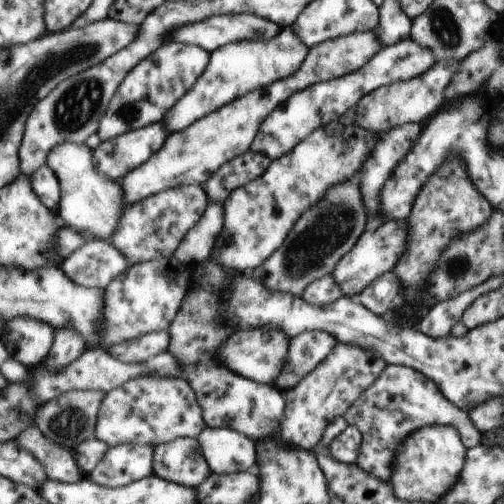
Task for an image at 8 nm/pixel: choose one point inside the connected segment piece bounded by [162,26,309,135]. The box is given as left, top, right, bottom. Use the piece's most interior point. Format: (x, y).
(235, 69)

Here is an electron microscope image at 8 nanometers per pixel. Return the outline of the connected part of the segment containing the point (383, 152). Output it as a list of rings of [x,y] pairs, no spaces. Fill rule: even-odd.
[[[408,123],[376,133],[376,144],[370,150],[368,158],[362,162],[362,168],[358,170],[362,196],[370,218],[376,218],[376,200],[382,184],[390,178],[394,166],[398,166],[410,152],[410,148],[416,144],[422,127],[422,123]]]

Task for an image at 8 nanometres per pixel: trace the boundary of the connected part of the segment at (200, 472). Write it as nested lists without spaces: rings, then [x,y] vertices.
[[[180,438],[155,447],[153,474],[182,486],[200,486],[211,470],[198,439]]]

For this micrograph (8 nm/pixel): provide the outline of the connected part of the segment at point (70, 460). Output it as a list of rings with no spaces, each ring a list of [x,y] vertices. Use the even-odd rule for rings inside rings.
[[[33,423],[30,424],[30,428],[22,430],[14,442],[18,442],[20,448],[28,450],[43,464],[48,479],[78,482],[82,478],[83,474],[75,461],[73,450],[46,438]]]

